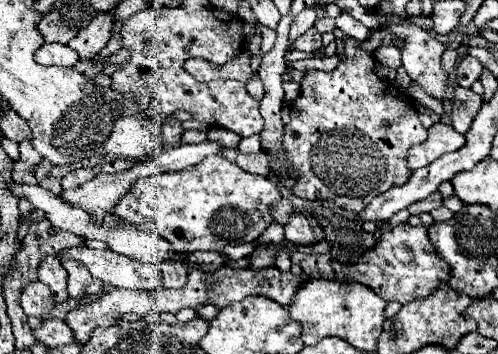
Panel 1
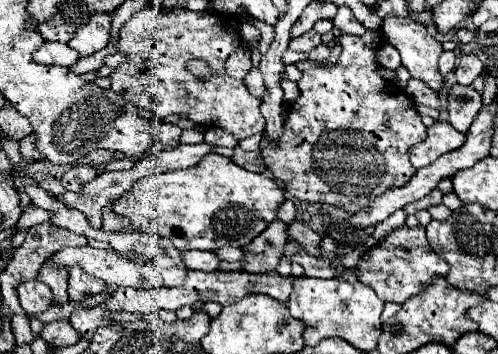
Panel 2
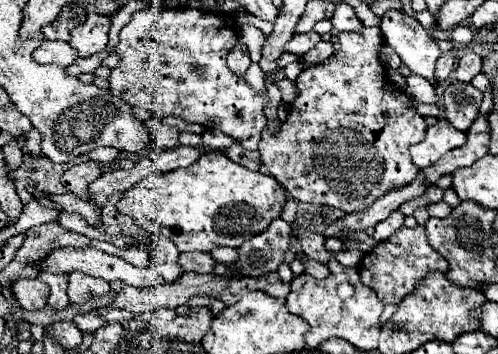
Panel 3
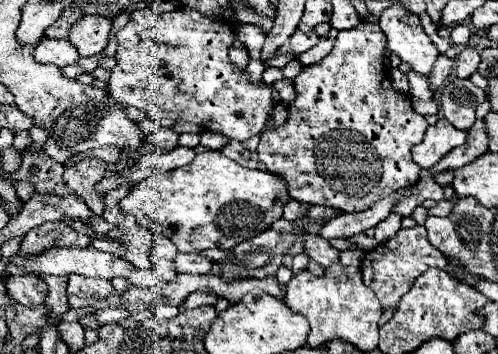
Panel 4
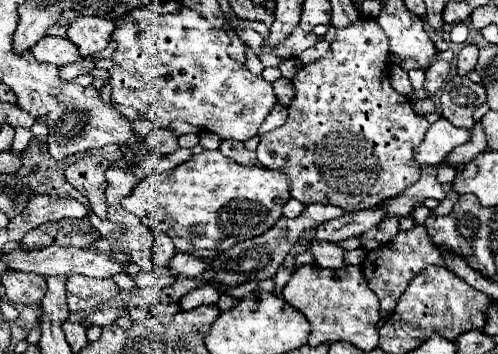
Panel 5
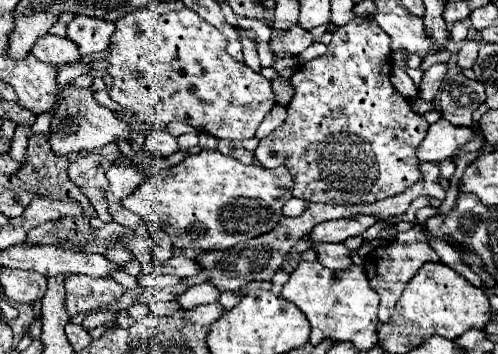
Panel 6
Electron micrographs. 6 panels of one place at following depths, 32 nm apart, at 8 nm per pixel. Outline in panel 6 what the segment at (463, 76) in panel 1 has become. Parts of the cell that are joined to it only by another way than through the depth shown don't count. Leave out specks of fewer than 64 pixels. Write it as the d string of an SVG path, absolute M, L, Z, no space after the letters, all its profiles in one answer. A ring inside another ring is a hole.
M464 40L460 52L458 52L458 66L460 68L472 68L476 58L478 58L478 48L480 44L476 40Z

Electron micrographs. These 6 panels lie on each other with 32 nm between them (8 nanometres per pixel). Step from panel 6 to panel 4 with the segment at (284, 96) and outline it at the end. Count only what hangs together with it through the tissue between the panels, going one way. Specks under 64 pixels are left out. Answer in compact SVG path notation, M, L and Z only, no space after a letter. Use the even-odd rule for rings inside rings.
M284 78L280 82L274 82L274 88L280 92L280 98L284 104L290 104L296 98L296 90L294 90L294 82Z

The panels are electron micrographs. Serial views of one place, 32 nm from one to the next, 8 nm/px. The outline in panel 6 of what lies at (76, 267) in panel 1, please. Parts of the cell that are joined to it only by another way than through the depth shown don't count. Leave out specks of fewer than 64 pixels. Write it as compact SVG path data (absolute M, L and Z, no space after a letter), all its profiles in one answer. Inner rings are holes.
M68 276L66 278L66 310L76 316L88 308L104 308L118 300L124 288L112 278L90 278L90 276Z

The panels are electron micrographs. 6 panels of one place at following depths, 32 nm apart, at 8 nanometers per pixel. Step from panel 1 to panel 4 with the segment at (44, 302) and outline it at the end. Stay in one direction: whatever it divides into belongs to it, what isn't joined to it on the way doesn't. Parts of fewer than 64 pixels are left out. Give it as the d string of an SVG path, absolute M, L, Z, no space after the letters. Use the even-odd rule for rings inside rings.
M34 274L6 278L6 290L14 302L26 308L36 308L44 304L44 298L48 294L48 286Z

